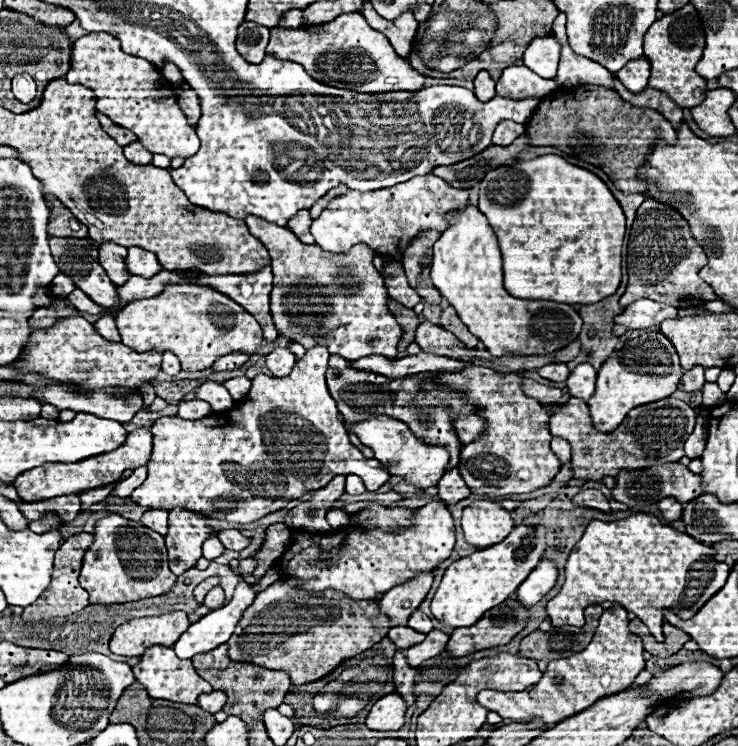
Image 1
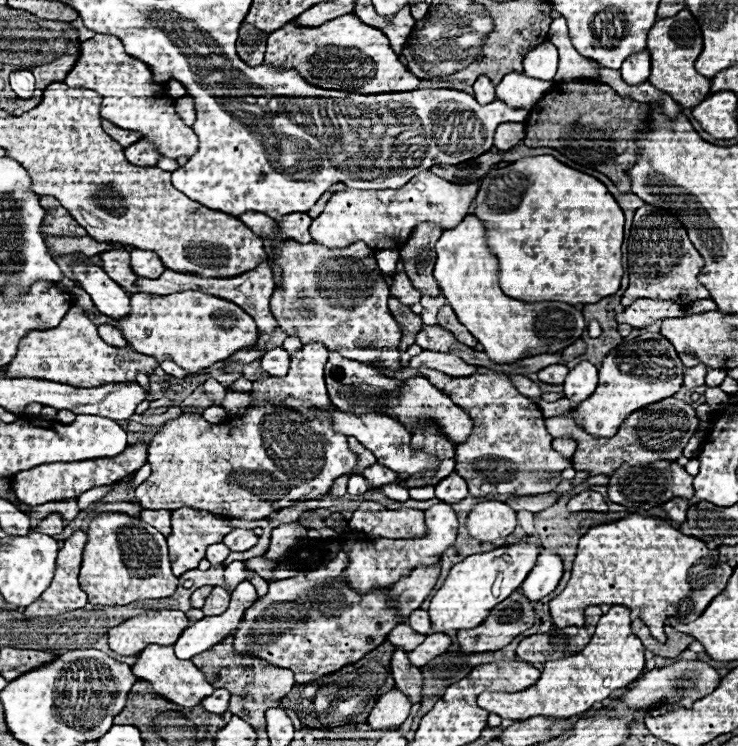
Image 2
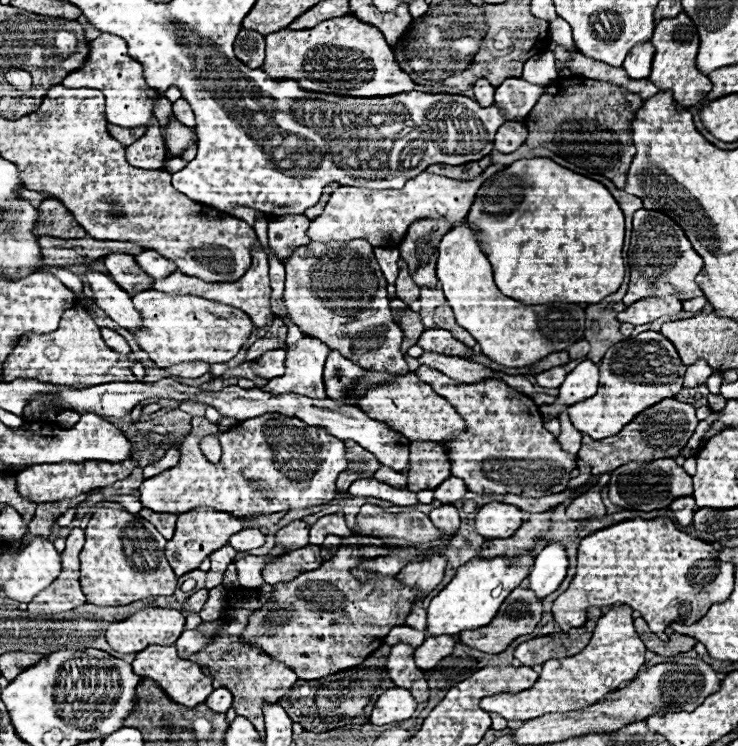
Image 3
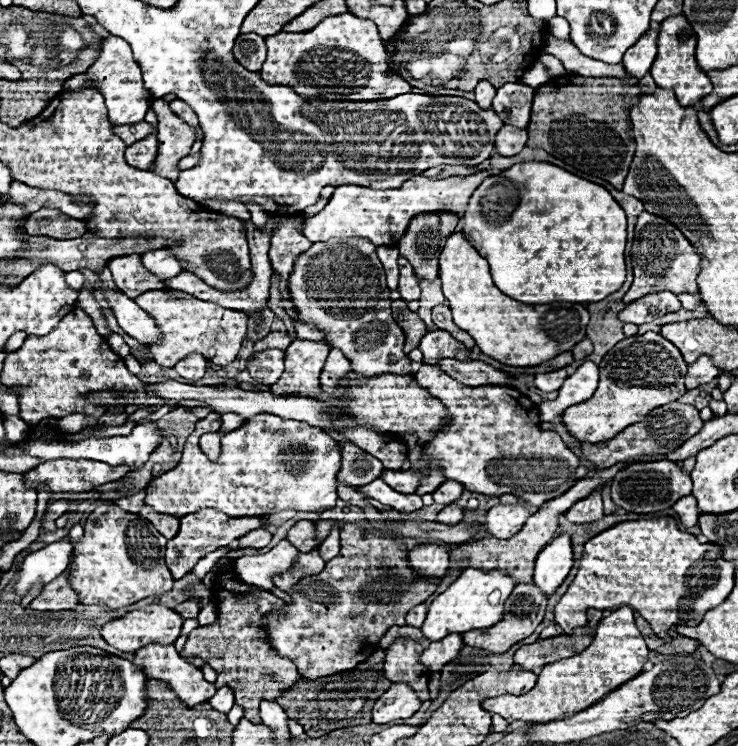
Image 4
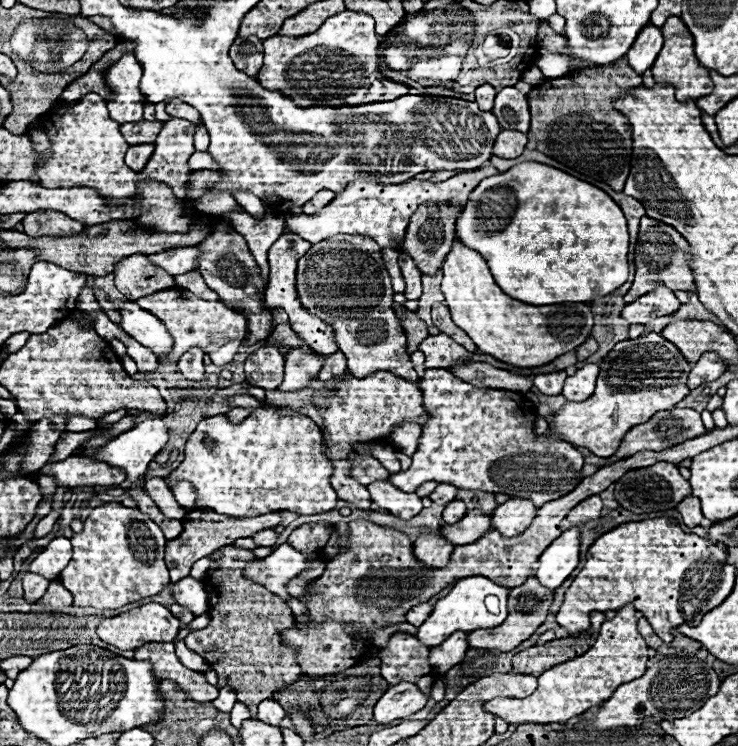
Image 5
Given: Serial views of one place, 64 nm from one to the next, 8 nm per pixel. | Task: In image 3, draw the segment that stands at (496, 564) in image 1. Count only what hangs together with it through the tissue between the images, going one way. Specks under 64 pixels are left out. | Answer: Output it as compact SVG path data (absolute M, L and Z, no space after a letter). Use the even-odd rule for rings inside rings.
M526 554L524 558L520 558L520 562L522 564L518 564L518 566L508 566L506 558L492 558L492 560L472 558L468 564L460 566L456 576L452 578L452 582L438 596L434 596L428 606L428 624L426 624L428 636L432 636L432 638L442 636L442 634L454 636L464 630L488 626L496 618L504 598L516 586L520 586L520 582L528 576L534 556Z

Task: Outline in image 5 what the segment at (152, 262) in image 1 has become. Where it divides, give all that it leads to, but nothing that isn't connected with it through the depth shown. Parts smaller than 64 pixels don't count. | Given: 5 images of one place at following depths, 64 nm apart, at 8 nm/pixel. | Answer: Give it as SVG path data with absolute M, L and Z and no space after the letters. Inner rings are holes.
M190 246L190 248L166 250L164 254L150 254L148 260L168 270L168 274L186 274L188 270L196 270L198 256L200 256L200 250Z

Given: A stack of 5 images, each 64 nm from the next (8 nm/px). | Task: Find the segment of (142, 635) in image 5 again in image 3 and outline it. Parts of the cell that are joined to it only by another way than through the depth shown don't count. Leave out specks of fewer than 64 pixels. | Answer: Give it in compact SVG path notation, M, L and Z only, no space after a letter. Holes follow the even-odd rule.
M146 608L106 630L108 644L122 654L136 654L150 644L170 646L184 632L186 618L172 608Z

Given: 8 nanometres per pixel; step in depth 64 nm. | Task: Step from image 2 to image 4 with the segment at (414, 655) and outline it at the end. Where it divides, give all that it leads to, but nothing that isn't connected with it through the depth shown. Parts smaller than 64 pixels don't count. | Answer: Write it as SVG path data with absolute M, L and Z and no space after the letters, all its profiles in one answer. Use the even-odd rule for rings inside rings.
M448 634L444 640L430 642L426 646L426 650L422 652L422 662L424 662L424 666L428 666L428 670L442 672L442 668L446 664L450 664L458 658L462 648L464 648L462 634Z

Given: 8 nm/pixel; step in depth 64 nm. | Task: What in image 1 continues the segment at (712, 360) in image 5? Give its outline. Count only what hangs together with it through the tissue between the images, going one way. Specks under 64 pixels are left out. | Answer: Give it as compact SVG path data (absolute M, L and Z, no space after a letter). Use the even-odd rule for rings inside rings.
M694 366L692 370L686 370L682 376L682 390L694 392L704 386L704 366Z

